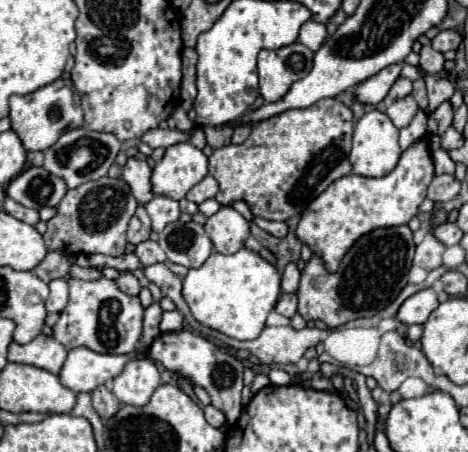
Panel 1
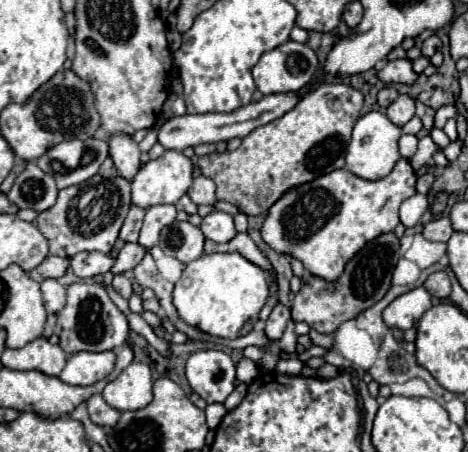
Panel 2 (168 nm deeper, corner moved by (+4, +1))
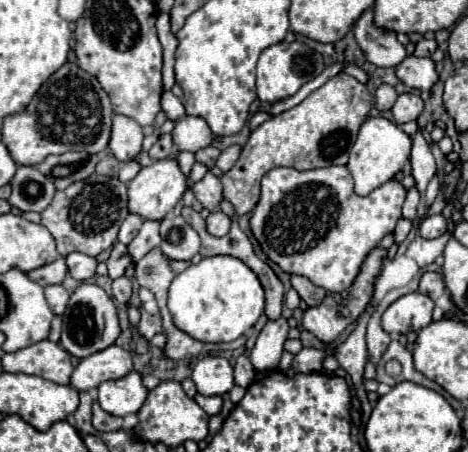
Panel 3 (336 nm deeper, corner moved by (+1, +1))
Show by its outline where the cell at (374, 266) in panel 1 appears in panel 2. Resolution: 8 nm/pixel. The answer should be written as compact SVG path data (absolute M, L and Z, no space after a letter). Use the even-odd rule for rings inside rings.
M394 232L380 234L372 242L368 242L362 250L358 250L350 262L346 264L342 276L332 284L332 288L324 288L316 294L318 278L314 274L302 276L302 288L292 302L292 320L306 322L310 328L332 334L342 322L356 318L360 312L372 308L380 302L392 286L392 272L400 258L400 240Z

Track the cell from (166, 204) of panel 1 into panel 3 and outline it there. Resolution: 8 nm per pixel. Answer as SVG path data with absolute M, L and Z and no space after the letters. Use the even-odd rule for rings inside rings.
M147 220L143 222L139 234L133 238L133 242L127 246L127 252L131 256L131 264L129 264L129 270L125 270L125 276L131 278L133 276L133 268L135 264L139 262L139 258L143 258L149 250L153 250L155 246L161 244L161 236L159 236L159 222L155 220Z

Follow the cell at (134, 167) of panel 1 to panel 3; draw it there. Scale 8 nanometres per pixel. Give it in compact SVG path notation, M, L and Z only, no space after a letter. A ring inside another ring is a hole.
M123 114L113 116L113 130L109 150L115 154L119 162L129 162L133 156L139 154L143 144L143 128Z

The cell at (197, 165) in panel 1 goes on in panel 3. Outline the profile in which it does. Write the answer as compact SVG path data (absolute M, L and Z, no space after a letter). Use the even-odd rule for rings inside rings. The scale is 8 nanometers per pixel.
M165 158L165 160L153 162L151 166L141 168L141 172L129 182L127 206L131 214L139 214L143 220L163 220L167 214L173 212L175 204L181 200L185 190L187 190L187 178L179 170L177 160Z

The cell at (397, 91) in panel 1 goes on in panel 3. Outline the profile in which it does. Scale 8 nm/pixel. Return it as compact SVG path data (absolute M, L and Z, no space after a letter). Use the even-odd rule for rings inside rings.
M381 84L375 92L375 106L379 112L385 112L385 110L391 110L391 106L395 104L397 100L397 92L393 86L389 84Z

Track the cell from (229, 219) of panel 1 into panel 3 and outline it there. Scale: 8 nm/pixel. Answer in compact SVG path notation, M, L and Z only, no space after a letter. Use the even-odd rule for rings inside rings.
M221 210L211 212L205 222L207 222L207 232L209 232L211 236L225 236L227 230L229 230L229 226L231 226L229 216L225 216Z

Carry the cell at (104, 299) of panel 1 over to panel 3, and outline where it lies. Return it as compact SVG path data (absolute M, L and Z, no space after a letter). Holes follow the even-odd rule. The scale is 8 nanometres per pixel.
M83 282L69 298L67 310L63 314L63 334L61 334L61 346L75 358L87 358L93 352L105 350L111 344L115 344L119 336L119 320L117 320L117 310L113 300L105 294L103 288Z

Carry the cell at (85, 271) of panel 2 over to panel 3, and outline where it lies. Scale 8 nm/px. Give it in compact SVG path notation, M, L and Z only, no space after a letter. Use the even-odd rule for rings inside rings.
M71 252L65 256L67 262L67 270L75 280L89 280L91 276L95 276L95 268L97 268L97 260L91 256L85 256L81 252Z

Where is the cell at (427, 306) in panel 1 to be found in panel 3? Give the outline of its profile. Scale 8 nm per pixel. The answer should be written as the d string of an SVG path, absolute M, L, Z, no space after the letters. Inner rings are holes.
M411 292L395 300L383 312L383 330L389 334L407 334L411 330L419 332L431 324L433 300L421 292Z

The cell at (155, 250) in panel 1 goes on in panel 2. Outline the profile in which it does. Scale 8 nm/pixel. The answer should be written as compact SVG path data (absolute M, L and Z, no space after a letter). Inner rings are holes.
M138 242L126 244L126 246L120 250L120 254L118 254L118 258L116 258L116 264L112 266L112 272L114 272L114 274L124 274L124 272L134 270L134 266L144 258L146 252L148 252L148 250L144 250L144 246L140 246Z

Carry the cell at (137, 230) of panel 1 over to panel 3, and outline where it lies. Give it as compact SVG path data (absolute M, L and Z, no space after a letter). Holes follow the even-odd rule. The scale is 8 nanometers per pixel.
M129 214L129 216L125 218L125 222L121 224L121 230L119 230L119 242L121 242L121 244L129 244L129 242L137 236L141 224L143 224L143 220L141 220L137 214Z

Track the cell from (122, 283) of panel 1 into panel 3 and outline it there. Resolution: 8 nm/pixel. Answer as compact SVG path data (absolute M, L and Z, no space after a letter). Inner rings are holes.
M125 276L113 280L113 296L115 296L117 302L127 304L129 298L131 298L131 280L125 278Z

